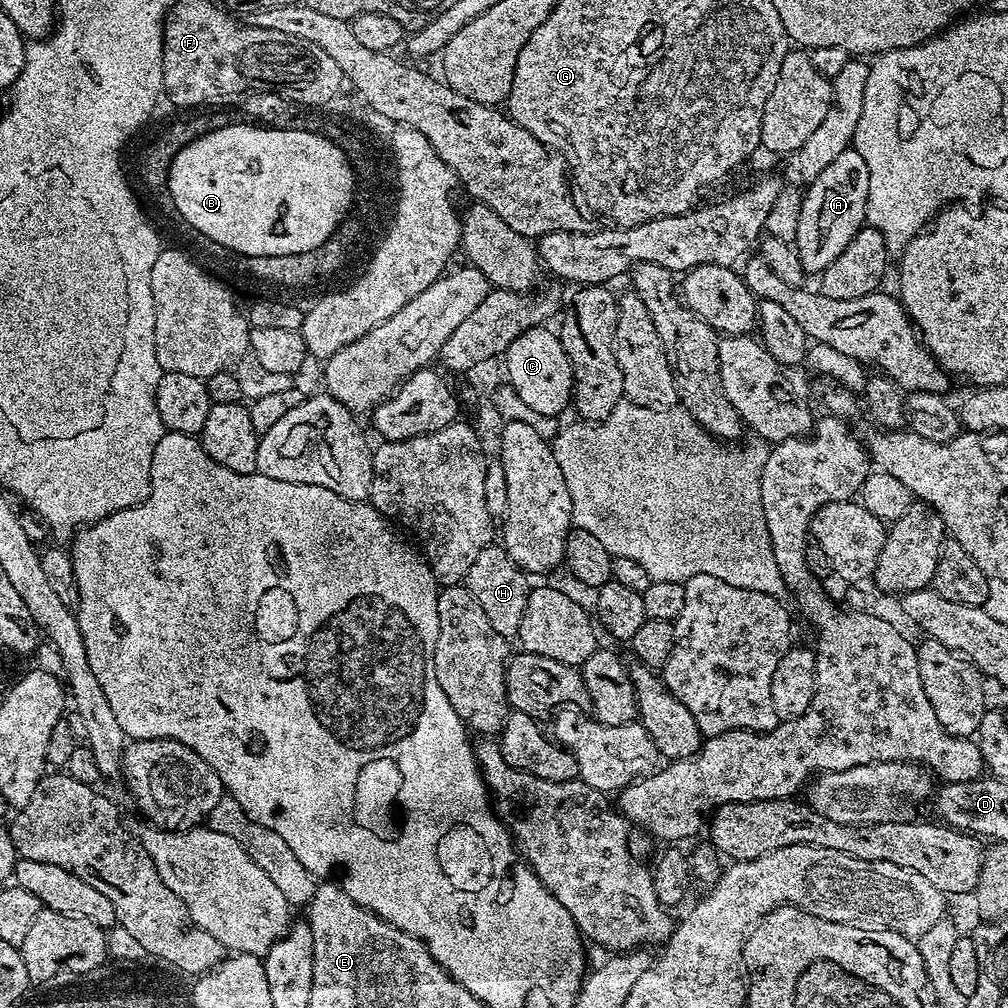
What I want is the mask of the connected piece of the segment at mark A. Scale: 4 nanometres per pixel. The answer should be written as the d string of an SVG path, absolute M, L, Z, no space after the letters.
M855 146L848 147L807 185L802 202L802 215L798 218L795 246L802 258L805 273L819 274L850 246L860 229L865 227L870 194L870 170Z

